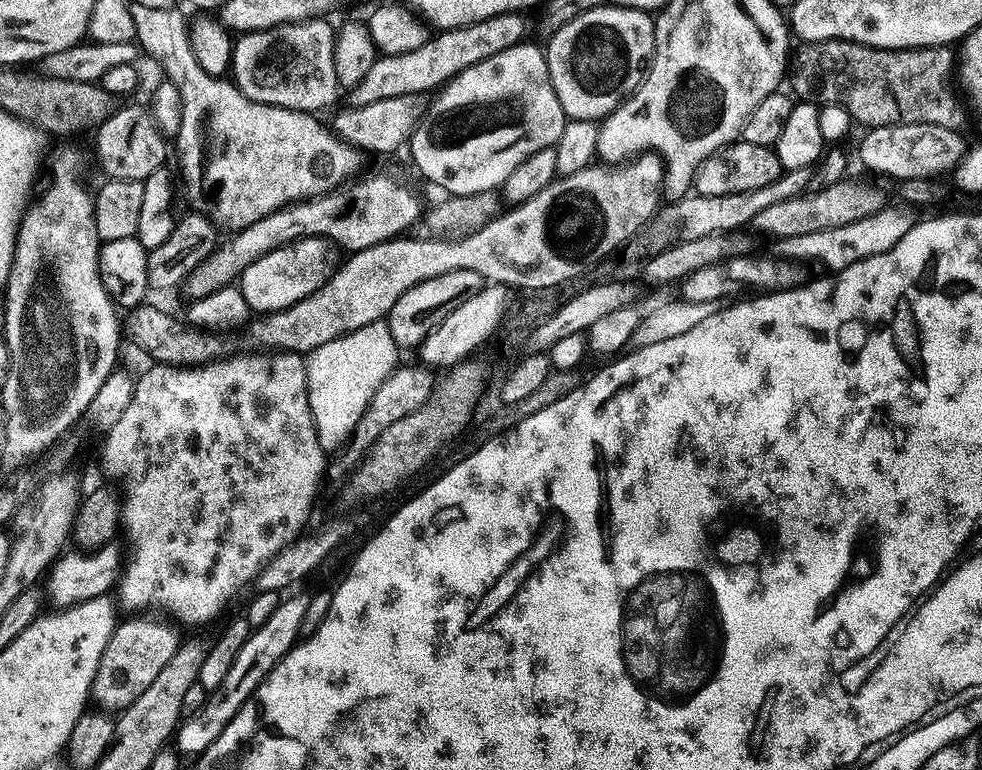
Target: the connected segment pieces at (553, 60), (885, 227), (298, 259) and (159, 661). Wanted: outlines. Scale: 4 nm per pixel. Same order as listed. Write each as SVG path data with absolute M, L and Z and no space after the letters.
M601 6L583 9L568 23L555 29L556 33L546 43L546 55L554 94L558 94L558 102L562 102L568 120L603 121L636 91L658 51L658 32L656 36L656 24L652 20L655 19L642 10Z
M884 206L868 217L859 218L849 225L838 226L837 229L822 230L820 233L804 234L802 237L786 240L783 243L784 252L788 256L797 256L800 260L817 260L818 263L825 264L832 274L838 274L844 268L854 266L859 260L874 258L874 254L886 254L886 250L902 242L904 235L913 228L914 220L903 212L903 207L895 207Z
M308 237L296 244L256 259L238 278L238 287L249 309L259 314L280 312L316 293L336 274L340 257L331 241L323 237Z
M148 614L137 616L140 616L137 620L121 619L102 651L90 695L93 701L101 704L101 709L123 710L131 706L180 648L182 636L167 624L167 619L151 620Z

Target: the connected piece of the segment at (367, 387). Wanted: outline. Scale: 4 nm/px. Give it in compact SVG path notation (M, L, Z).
M387 323L371 324L316 349L306 362L309 406L316 437L325 453L343 449L375 392L397 367L398 349Z

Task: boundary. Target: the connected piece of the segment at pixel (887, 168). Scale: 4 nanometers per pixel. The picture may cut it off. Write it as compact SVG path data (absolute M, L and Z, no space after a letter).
M891 124L869 128L860 140L860 160L880 176L893 176L893 181L924 179L931 181L943 172L951 173L966 151L961 133L946 126L929 124Z

